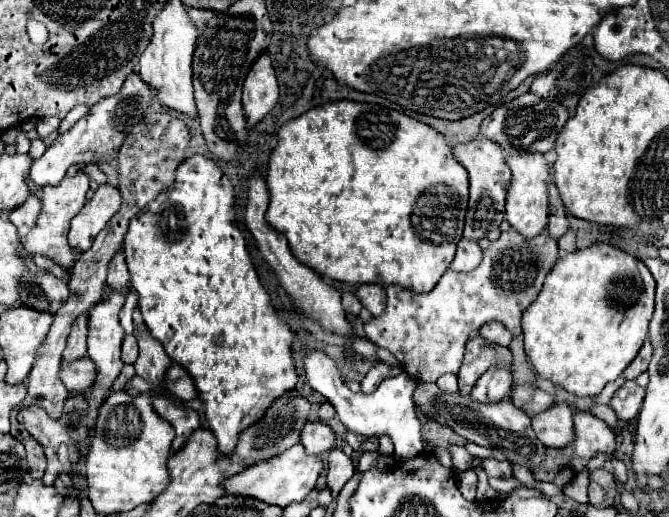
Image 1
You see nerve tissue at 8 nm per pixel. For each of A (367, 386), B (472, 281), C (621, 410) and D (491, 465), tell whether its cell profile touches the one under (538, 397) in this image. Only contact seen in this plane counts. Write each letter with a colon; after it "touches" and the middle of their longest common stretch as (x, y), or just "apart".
A: apart
B: apart
C: apart
D: apart

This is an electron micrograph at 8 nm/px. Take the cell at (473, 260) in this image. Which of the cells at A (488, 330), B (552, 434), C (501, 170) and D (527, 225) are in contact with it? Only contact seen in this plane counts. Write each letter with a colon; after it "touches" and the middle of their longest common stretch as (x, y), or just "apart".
A: apart
B: apart
C: touches (469, 240)
D: apart

